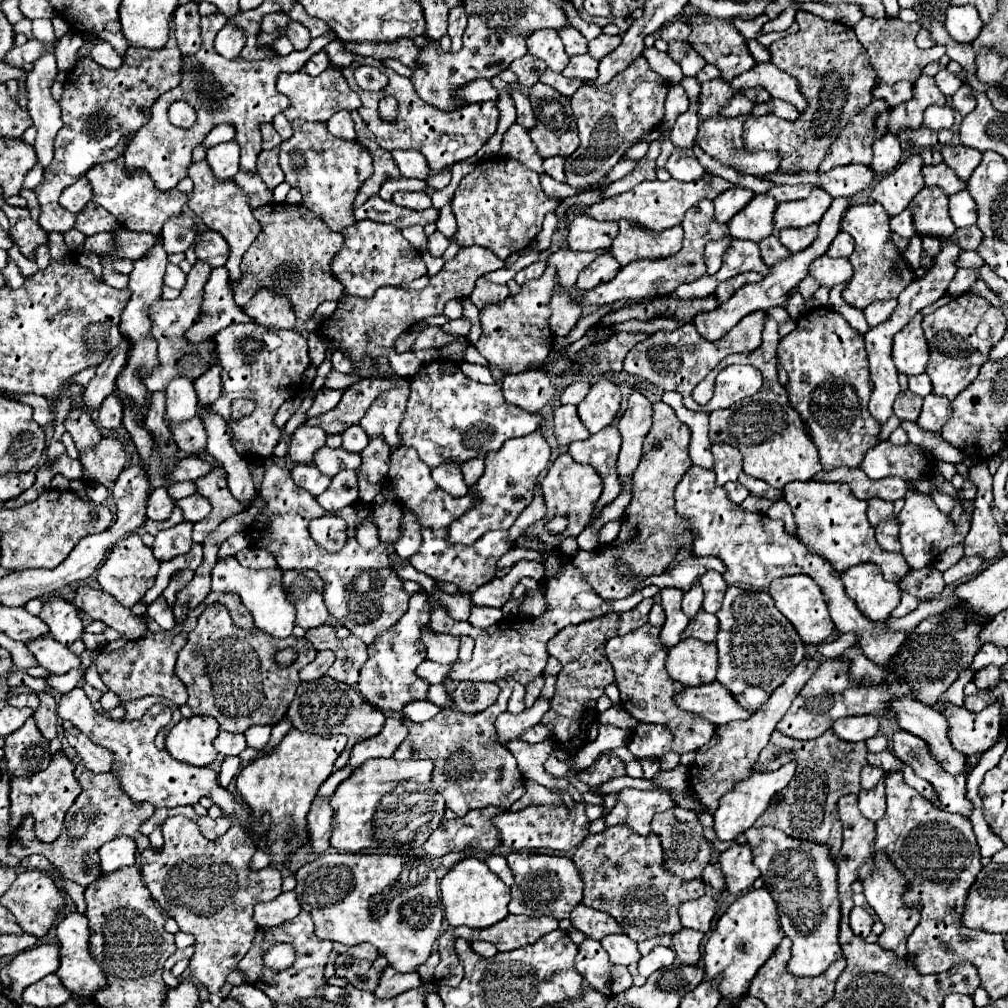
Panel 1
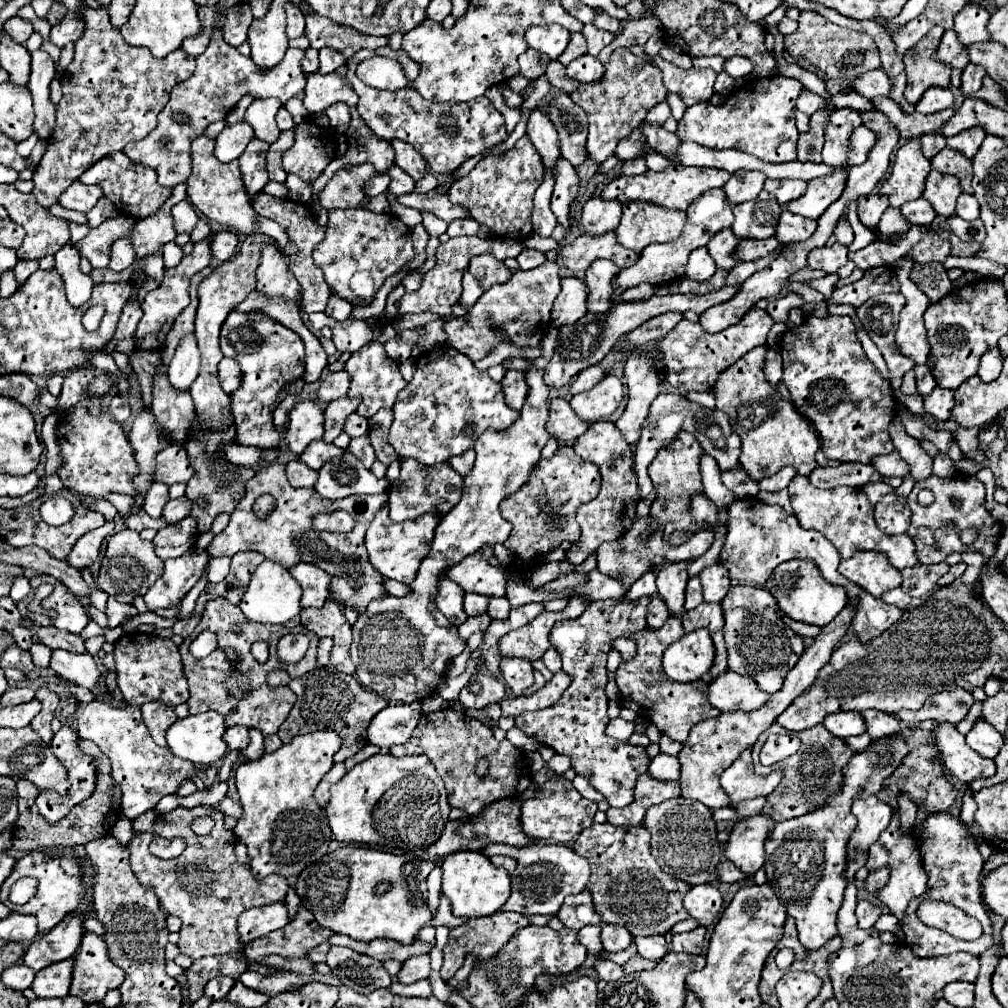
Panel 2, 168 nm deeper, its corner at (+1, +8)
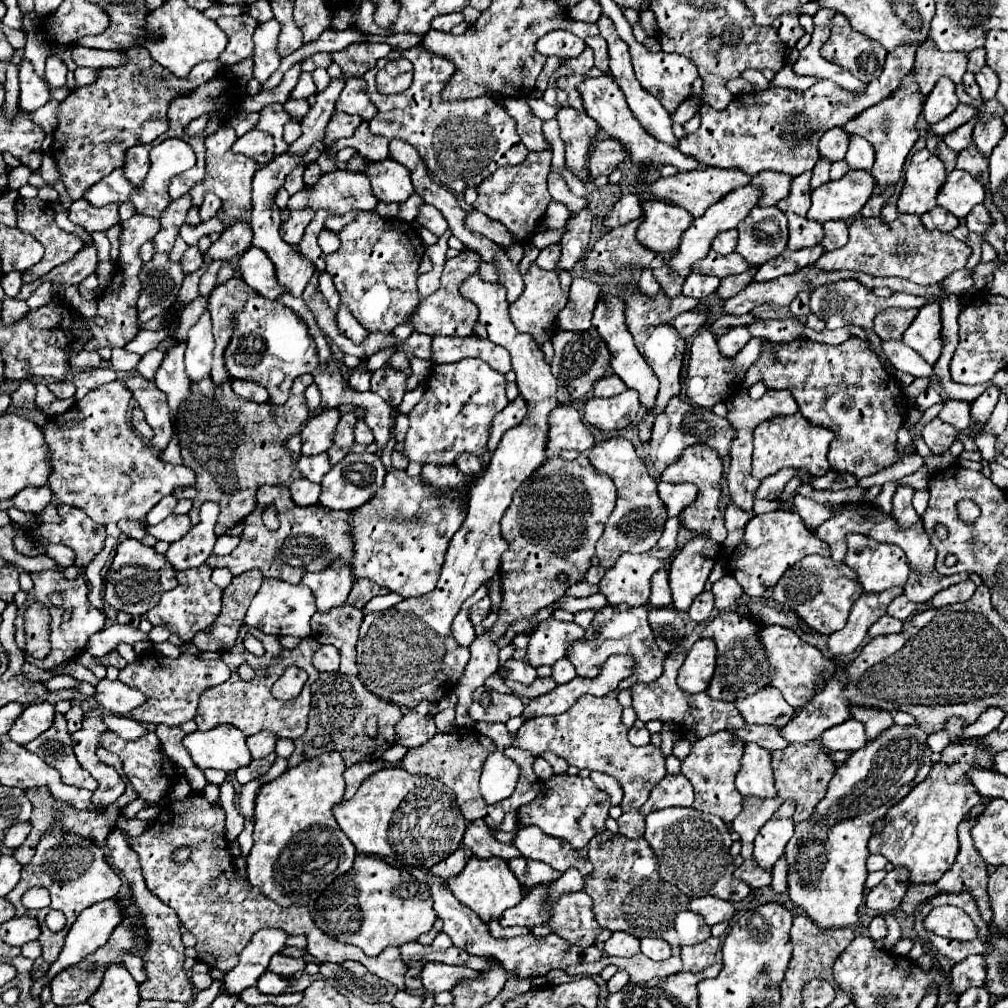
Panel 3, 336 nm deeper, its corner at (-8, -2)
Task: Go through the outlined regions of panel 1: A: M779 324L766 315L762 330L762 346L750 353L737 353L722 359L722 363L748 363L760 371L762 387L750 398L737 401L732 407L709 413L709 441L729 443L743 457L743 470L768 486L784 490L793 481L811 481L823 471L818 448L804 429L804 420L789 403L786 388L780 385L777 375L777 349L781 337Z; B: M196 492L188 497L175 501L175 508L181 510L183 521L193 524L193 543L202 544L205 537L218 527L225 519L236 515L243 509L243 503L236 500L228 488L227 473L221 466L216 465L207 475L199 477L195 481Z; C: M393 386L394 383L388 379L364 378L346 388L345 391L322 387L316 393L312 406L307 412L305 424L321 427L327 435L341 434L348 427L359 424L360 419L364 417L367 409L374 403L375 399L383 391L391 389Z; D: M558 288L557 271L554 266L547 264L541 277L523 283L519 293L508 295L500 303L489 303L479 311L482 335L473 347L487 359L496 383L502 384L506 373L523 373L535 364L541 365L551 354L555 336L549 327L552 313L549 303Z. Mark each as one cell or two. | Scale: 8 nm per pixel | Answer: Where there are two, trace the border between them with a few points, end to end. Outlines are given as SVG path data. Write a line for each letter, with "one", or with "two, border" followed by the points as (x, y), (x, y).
A: one
B: two, border (196, 492), (206, 499), (210, 509), (204, 518), (193, 524)
C: two, border (343, 391), (335, 406), (328, 411), (307, 418)
D: one

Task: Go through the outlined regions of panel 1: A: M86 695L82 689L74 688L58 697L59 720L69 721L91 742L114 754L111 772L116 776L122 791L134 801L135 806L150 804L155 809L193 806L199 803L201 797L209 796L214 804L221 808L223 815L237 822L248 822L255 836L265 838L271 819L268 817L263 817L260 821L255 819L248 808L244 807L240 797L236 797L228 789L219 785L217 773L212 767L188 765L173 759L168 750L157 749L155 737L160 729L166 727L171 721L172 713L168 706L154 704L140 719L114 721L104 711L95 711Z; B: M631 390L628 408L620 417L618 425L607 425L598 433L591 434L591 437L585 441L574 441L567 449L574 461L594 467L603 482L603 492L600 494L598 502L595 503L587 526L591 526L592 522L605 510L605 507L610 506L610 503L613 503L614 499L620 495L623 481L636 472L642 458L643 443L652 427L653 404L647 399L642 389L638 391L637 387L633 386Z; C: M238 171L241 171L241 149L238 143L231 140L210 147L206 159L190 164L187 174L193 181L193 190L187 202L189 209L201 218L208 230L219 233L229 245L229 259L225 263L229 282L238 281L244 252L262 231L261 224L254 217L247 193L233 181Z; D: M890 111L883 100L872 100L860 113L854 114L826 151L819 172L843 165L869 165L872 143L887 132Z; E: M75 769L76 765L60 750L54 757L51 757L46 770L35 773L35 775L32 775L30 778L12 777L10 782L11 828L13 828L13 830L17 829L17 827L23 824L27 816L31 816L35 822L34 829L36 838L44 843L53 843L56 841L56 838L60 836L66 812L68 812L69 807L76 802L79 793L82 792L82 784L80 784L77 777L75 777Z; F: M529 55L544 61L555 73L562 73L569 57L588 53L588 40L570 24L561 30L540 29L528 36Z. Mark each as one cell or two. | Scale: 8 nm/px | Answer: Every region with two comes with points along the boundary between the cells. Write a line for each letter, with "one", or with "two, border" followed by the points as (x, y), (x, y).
A: one
B: two, border (615, 426), (621, 437), (616, 461), (616, 472), (623, 480)
C: two, border (205, 159), (211, 171), (218, 178), (232, 178)
D: one
E: one
F: two, border (558, 30), (557, 33), (561, 43), (569, 56)

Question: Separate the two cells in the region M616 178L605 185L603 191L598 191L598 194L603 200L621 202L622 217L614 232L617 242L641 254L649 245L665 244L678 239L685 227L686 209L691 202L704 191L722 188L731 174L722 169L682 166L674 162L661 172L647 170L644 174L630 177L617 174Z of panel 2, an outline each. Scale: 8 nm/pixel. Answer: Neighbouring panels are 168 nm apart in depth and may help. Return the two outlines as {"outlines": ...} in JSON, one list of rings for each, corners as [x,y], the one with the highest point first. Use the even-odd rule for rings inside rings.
{"outlines":[[[[674,162],[661,172],[647,170],[644,174],[630,177],[617,174],[616,178],[609,185],[605,185],[603,191],[598,191],[599,196],[603,200],[613,200],[621,202],[621,204],[643,201],[644,203],[653,203],[653,205],[673,211],[686,211],[691,202],[695,201],[704,191],[722,188],[731,178],[731,174],[722,169],[682,166]]],[[[643,201],[625,202],[614,233],[621,246],[641,254],[649,245],[678,239],[686,221],[686,211],[673,211]]]]}

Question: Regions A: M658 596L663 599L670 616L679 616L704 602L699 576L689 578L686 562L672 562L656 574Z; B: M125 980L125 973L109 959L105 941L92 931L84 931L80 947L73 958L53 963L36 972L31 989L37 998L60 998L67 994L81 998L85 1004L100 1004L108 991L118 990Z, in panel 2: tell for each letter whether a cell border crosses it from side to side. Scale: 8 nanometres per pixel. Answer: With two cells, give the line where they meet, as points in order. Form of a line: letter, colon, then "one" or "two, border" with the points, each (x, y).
A: two, border (690, 578), (686, 582), (683, 598), (683, 605), (686, 609)
B: two, border (73, 958), (71, 976), (69, 993)

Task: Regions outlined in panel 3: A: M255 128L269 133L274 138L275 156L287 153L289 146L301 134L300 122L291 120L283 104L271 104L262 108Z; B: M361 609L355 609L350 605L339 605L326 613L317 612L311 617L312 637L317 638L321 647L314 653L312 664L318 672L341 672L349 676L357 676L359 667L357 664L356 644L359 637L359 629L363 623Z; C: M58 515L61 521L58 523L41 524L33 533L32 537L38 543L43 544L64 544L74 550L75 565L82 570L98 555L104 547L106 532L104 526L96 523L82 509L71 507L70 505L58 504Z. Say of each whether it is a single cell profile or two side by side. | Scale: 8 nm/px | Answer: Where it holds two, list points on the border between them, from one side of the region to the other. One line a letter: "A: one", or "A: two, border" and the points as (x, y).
A: two, border (290, 120), (282, 127), (282, 138), (288, 146)
B: two, border (321, 644), (331, 644), (337, 650), (339, 653), (339, 671)
C: one

